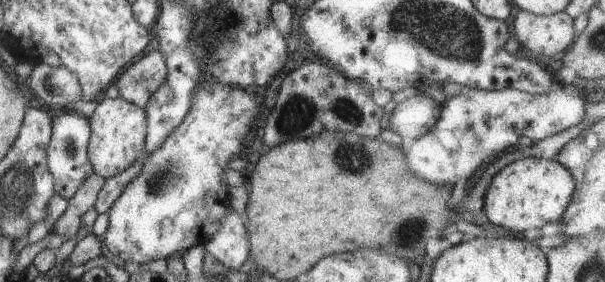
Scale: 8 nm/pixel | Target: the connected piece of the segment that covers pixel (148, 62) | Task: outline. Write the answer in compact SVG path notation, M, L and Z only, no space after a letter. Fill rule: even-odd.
M160 50L152 51L137 62L133 62L119 76L115 86L118 86L121 98L145 108L147 101L165 80L167 71L164 54Z

